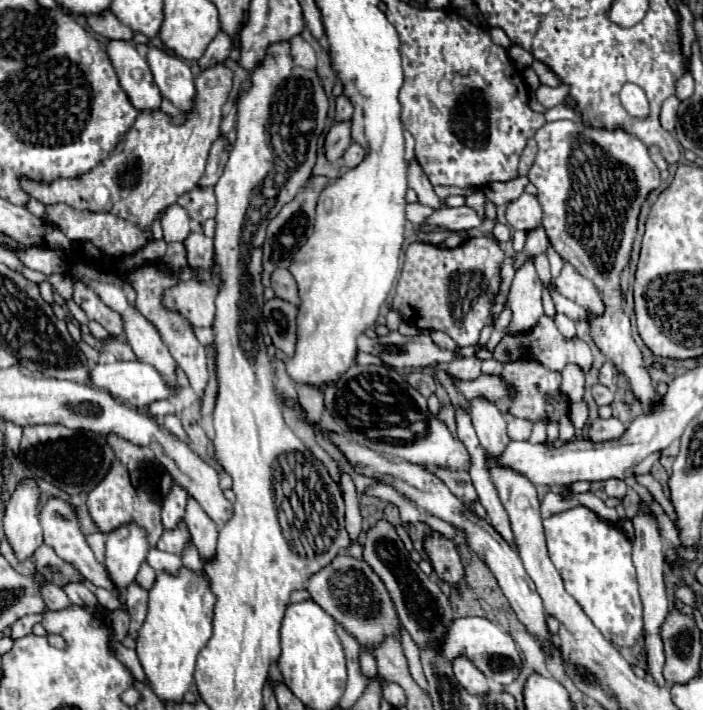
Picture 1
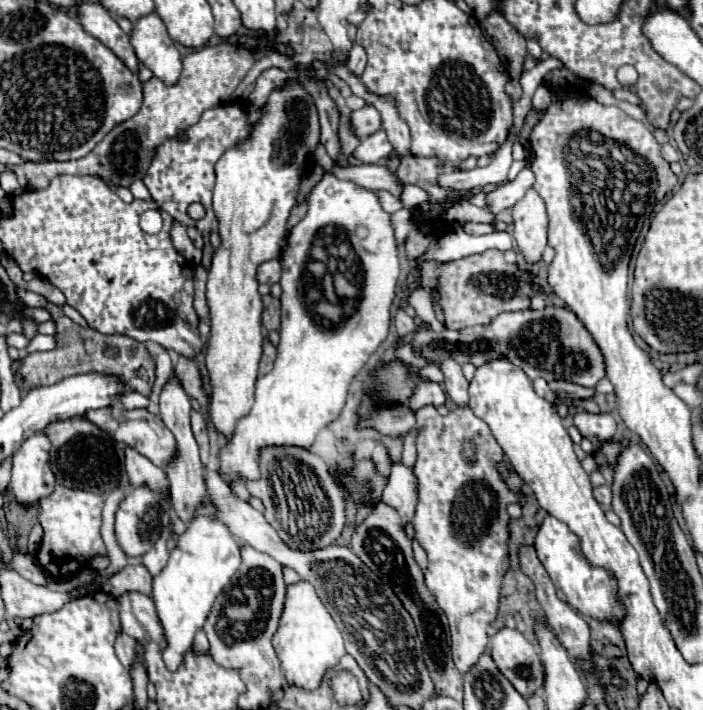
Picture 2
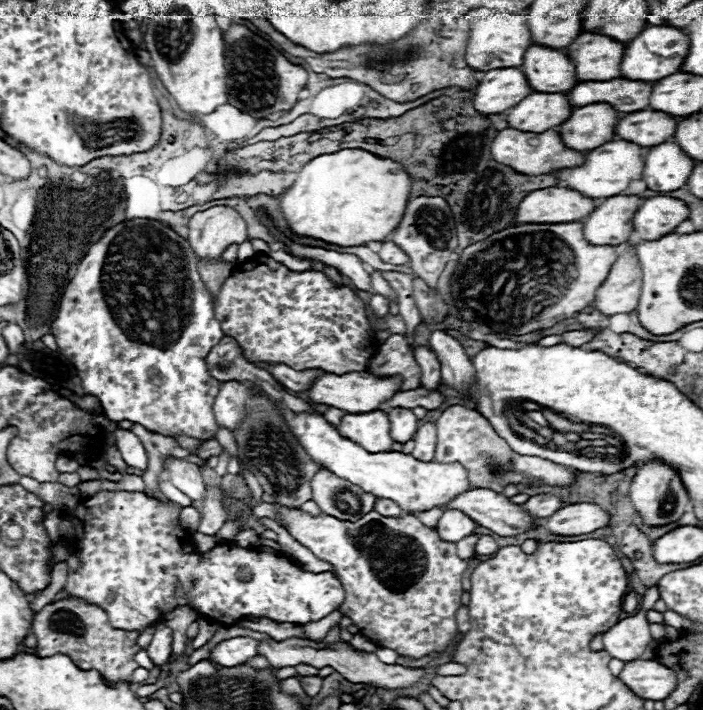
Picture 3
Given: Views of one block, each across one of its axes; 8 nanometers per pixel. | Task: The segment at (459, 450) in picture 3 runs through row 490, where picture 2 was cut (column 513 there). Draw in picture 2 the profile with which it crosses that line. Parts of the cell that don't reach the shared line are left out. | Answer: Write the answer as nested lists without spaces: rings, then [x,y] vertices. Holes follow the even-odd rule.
[[[424,406],[416,412],[416,424],[422,432],[416,440],[418,460],[414,466],[414,476],[418,480],[418,504],[412,516],[412,526],[416,530],[416,540],[428,554],[428,568],[424,574],[426,584],[450,622],[454,664],[462,674],[466,674],[476,664],[476,658],[488,652],[488,628],[498,614],[500,582],[508,570],[506,540],[510,516],[506,512],[506,506],[512,502],[522,506],[524,496],[512,494],[494,468],[494,464],[504,458],[502,448],[494,440],[488,424],[476,418],[470,408],[456,408],[446,416],[440,416],[434,406]],[[466,438],[476,444],[476,464],[472,466],[462,458],[462,442]]]

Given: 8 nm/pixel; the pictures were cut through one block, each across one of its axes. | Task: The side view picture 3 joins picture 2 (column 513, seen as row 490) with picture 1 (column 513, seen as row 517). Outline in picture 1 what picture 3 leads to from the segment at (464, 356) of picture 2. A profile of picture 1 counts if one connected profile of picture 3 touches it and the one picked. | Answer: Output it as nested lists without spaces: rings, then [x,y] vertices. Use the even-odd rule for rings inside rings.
[[[542,316],[538,320],[538,324],[530,332],[524,332],[524,334],[504,334],[502,340],[498,342],[496,350],[490,350],[488,346],[480,346],[474,352],[474,358],[478,358],[478,360],[496,358],[500,364],[508,364],[508,362],[518,362],[518,360],[524,360],[524,358],[532,358],[532,360],[538,360],[548,370],[556,370],[556,372],[562,372],[568,364],[580,366],[582,372],[586,372],[586,374],[592,368],[592,350],[590,350],[590,346],[584,340],[580,340],[578,336],[574,336],[570,340],[564,338],[560,334],[560,330],[556,328],[554,320],[548,318],[548,316]]]

